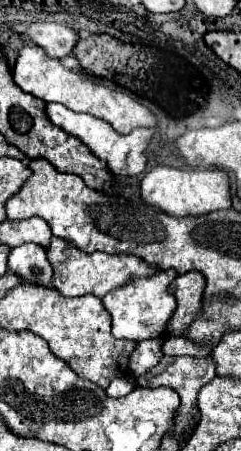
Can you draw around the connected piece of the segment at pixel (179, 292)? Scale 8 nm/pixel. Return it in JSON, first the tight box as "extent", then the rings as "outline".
{"extent":[167,271,204,337],"outline":[[[198,271],[178,275],[170,285],[170,293],[174,293],[178,309],[170,319],[167,330],[169,337],[179,337],[182,336],[182,331],[186,331],[196,311],[200,309],[200,299],[204,293],[204,277]]]}

